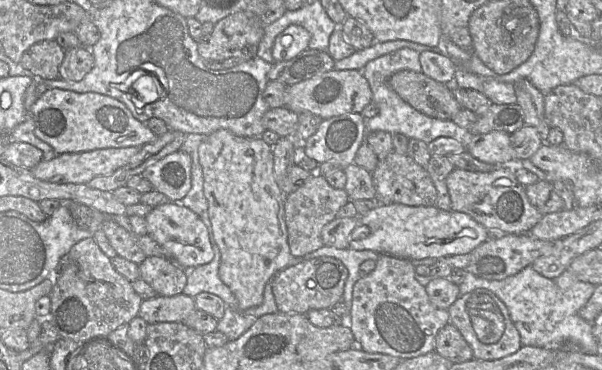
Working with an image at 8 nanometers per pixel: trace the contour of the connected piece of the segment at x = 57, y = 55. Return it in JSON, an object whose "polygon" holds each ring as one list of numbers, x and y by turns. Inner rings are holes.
{"polygon":[[44,40,31,45,22,55,20,64,37,79,59,78,59,66,65,56,55,40]]}

